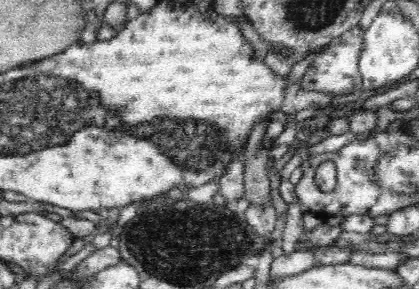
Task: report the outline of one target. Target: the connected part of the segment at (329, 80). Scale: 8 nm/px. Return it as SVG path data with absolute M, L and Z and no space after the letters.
M354 26L347 33L335 38L326 47L321 49L321 54L314 59L311 66L302 78L304 89L316 89L317 91L336 91L338 95L355 93L362 88L363 83L359 73L359 54L363 43L364 30Z

